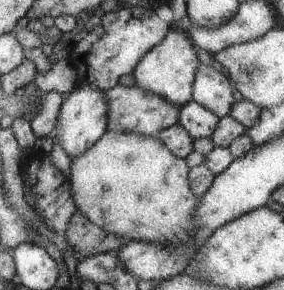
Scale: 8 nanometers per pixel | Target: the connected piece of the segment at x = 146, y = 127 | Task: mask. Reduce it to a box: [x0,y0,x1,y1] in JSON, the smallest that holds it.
[104,84,182,137]

